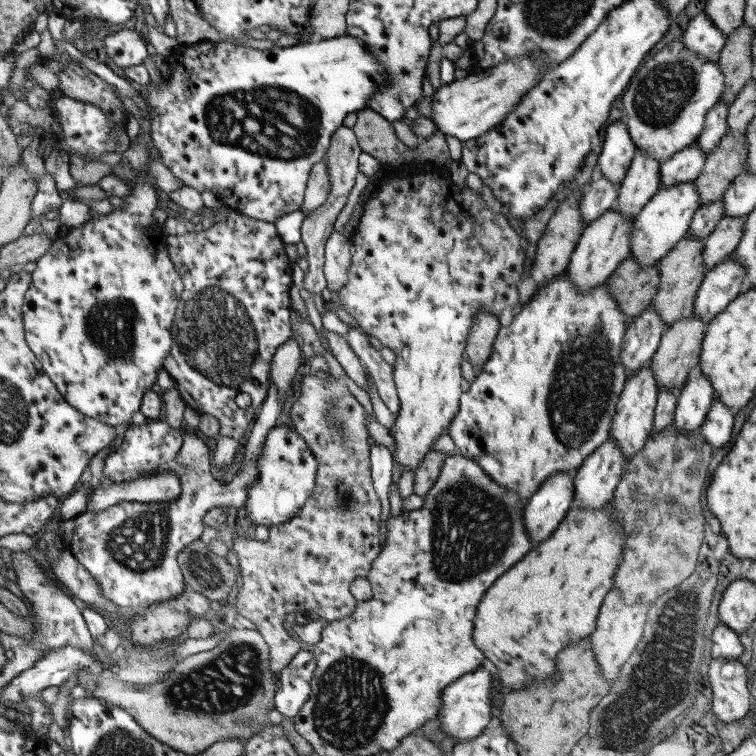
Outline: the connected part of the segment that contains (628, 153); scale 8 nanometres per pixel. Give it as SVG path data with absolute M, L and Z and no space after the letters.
M622 118L605 129L596 164L603 178L611 184L620 184L636 148L627 135Z

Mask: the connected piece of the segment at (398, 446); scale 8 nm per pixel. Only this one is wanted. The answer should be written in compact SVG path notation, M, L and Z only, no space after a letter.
M414 160L400 166L391 166L391 171L383 173L381 184L376 184L369 197L364 202L362 213L358 218L358 224L348 238L350 244L349 253L351 256L350 265L347 269L346 281L337 292L338 299L342 308L355 320L358 328L363 330L366 336L377 338L382 346L386 346L393 351L395 355L395 363L392 366L394 386L399 401L399 410L394 417L394 423L390 430L390 435L393 439L394 449L391 453L399 468L403 470L414 470L418 467L421 459L426 455L426 452L431 449L431 445L440 434L447 432L451 420L454 419L458 411L459 397L461 393L461 378L460 362L464 354L466 338L471 326L474 314L479 311L487 311L498 316L503 306L511 306L516 310L519 294L515 284L519 282L521 274L525 272L523 260L525 260L525 250L521 250L519 242L521 237L513 232L513 227L509 226L509 222L501 216L501 214L491 214L491 211L485 207L480 194L477 195L471 188L465 184L462 190L459 190L450 179L446 168L431 164L427 161Z

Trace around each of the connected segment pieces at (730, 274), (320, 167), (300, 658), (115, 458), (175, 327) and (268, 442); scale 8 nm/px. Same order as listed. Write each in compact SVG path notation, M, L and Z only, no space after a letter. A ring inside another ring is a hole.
M730 255L706 272L694 296L694 316L708 323L745 290L745 275L742 264Z
M325 157L317 161L309 172L302 205L299 210L309 214L317 206L321 206L329 194L329 174Z
M299 652L278 674L278 687L274 692L273 707L282 718L292 719L311 692L311 675L315 668L313 654Z
M162 417L147 419L141 425L129 423L126 427L121 444L104 460L102 476L112 478L117 474L153 472L176 458L182 443L182 431L170 427Z
M227 209L227 216L214 218L211 227L205 230L166 236L166 252L180 276L182 291L170 326L171 348L162 362L162 368L168 372L186 406L199 414L210 414L219 421L213 452L213 464L219 470L233 466L234 457L242 449L247 431L256 416L253 410L257 410L267 396L272 354L292 332L288 290L292 284L293 264L287 260L285 246L273 222L253 219ZM247 391L251 403L241 409L235 405L233 397Z
M276 424L268 430L264 445L260 447L255 466L258 470L257 480L247 489L247 498L243 506L249 522L266 528L290 520L299 512L314 487L316 460L307 443L289 427Z

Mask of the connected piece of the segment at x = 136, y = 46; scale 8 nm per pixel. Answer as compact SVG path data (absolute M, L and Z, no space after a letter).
M129 29L107 33L103 37L102 45L113 64L121 68L142 64L142 60L147 56L145 42L139 33Z

